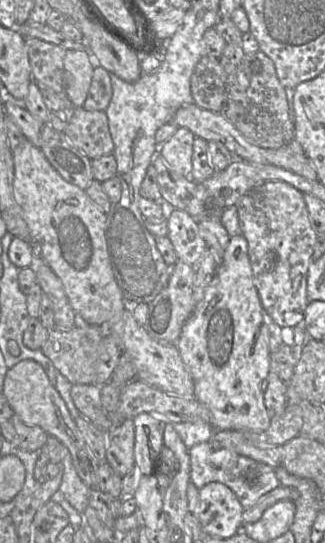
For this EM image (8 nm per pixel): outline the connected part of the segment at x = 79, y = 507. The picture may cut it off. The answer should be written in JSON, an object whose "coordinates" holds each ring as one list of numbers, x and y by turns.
{"coordinates":[[61,442,59,447,63,458,61,461,62,480,58,491,77,512,84,513,92,488,78,476,69,450]]}

